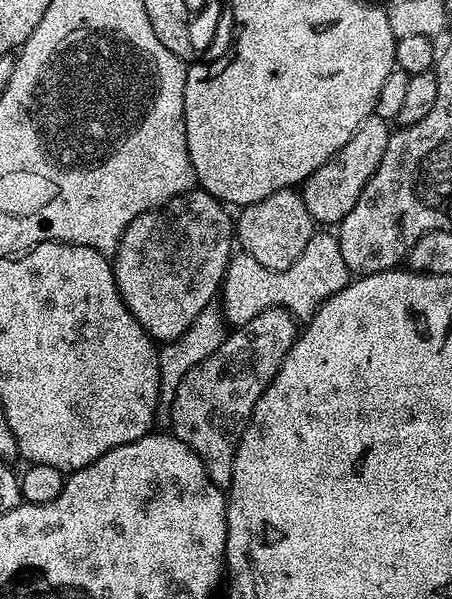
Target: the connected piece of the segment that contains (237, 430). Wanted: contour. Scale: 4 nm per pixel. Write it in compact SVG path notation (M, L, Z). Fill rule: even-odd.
M270 308L257 314L257 318L253 318L248 324L238 325L232 332L235 333L232 336L230 333L224 338L221 346L213 354L209 354L205 362L193 366L193 370L185 374L181 386L177 386L177 398L173 398L169 427L176 438L185 442L185 446L189 446L189 450L193 450L197 458L201 458L209 478L224 490L230 488L233 482L233 462L237 446L241 442L247 423L251 420L253 410L261 394L265 394L269 382L273 382L281 362L287 357L288 350L295 344L297 321L284 308Z

